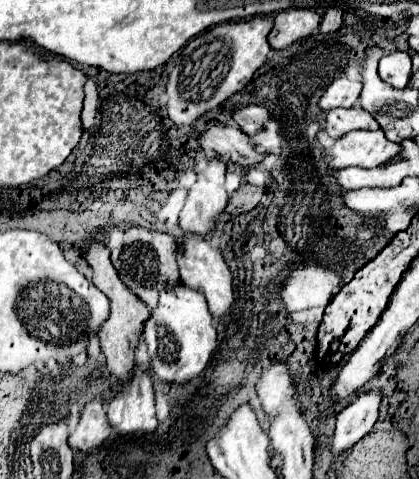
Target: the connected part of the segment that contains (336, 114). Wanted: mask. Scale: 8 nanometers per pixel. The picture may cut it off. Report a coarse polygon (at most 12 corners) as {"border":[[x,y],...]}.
{"border":[[361,106],[327,112],[325,130],[341,138],[351,130],[377,130]]}

